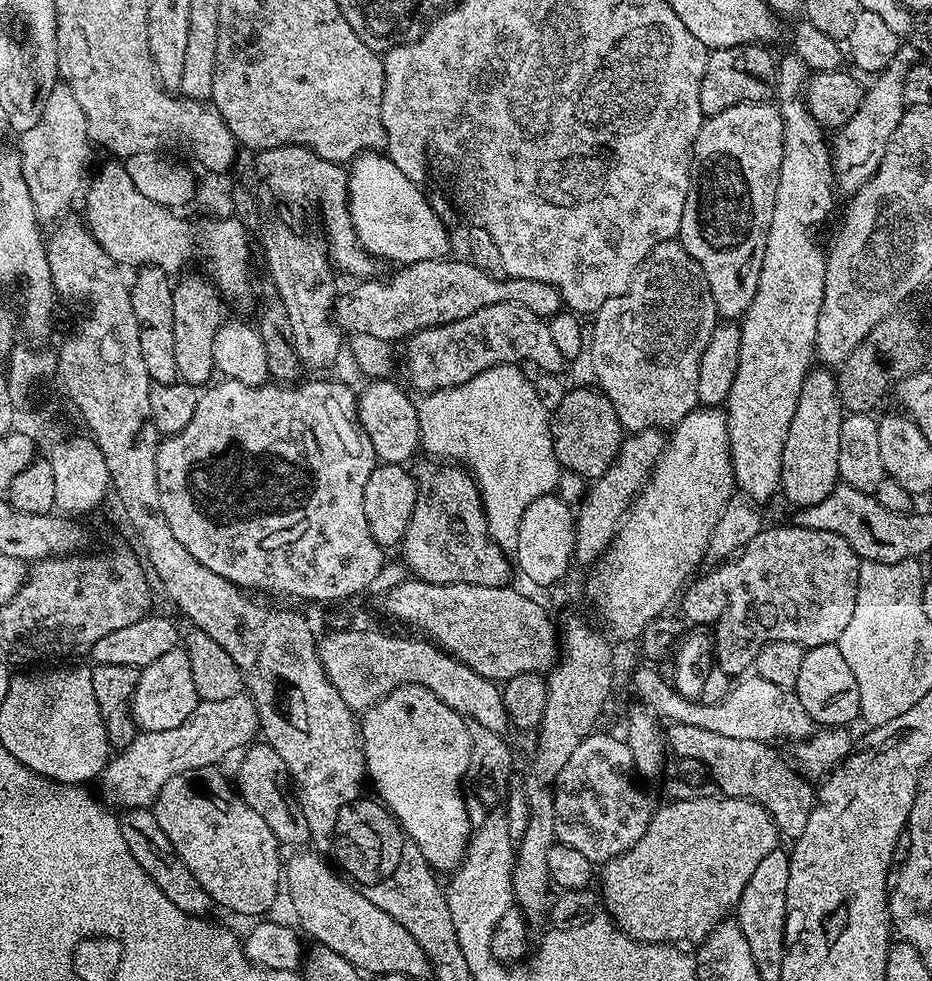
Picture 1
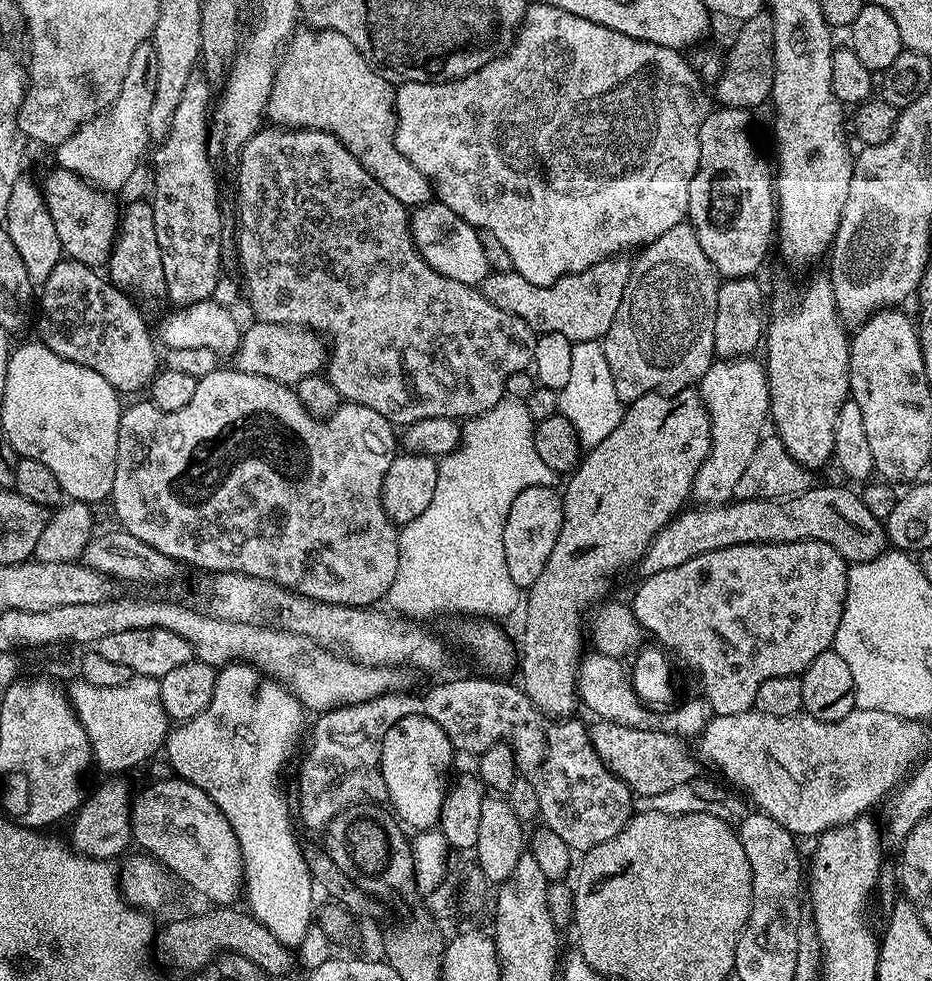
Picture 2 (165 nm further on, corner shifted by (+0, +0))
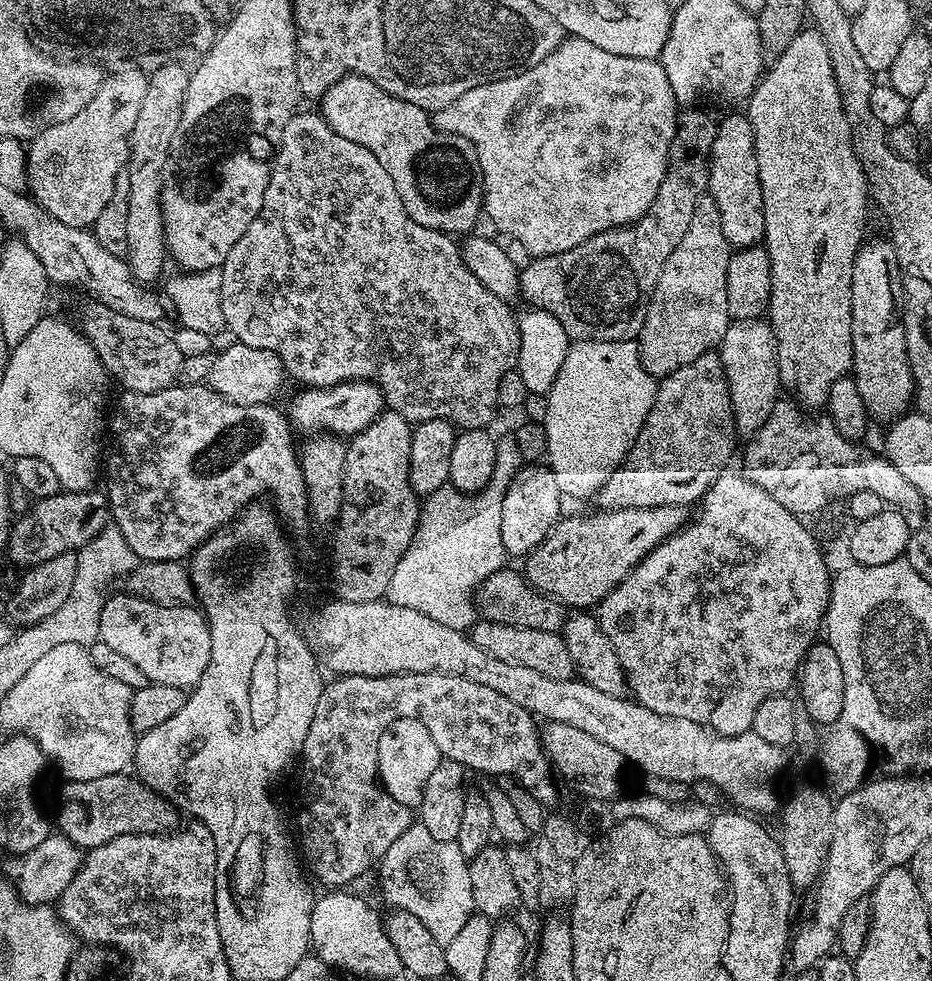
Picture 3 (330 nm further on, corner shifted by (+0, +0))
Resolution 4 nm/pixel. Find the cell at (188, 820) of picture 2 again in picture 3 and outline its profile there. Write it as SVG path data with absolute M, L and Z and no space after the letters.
M119 772L106 778L73 780L63 785L60 792L60 809L54 816L59 835L76 844L81 850L97 848L122 834L154 834L177 827L176 805L160 796L135 775Z

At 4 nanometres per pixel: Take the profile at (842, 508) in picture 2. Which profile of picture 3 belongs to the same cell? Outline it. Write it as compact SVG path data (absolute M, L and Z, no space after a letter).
M667 504L653 508L609 508L607 510L592 510L589 516L565 515L557 524L556 529L546 537L539 546L526 557L526 565L522 572L529 583L540 593L551 596L572 610L592 610L605 600L621 582L629 576L666 538L674 535L679 528L684 527L690 519L690 508L686 504Z

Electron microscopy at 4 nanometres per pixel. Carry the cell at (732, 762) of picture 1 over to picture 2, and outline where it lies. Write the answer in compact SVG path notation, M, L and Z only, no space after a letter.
M597 719L591 725L592 745L604 765L636 796L661 794L676 786L689 784L697 776L697 757L679 736L654 730L634 730L609 720Z

